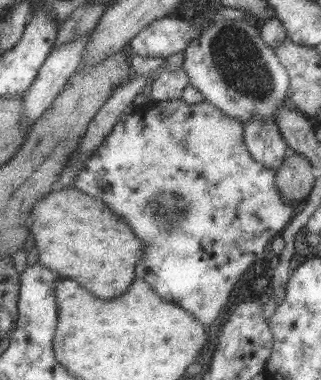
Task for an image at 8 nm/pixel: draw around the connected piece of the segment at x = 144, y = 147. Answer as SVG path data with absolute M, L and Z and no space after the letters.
M181 98L176 100L152 101L140 99L133 105L132 112L122 114L114 122L114 126L105 138L104 142L92 150L92 156L84 160L84 164L76 167L74 184L72 187L94 199L100 199L106 203L106 207L116 213L136 238L144 243L141 260L137 261L135 278L144 280L152 288L153 292L165 302L182 308L185 312L199 320L203 327L208 327L210 322L220 314L223 306L228 302L228 296L232 292L234 284L239 280L242 273L259 257L263 256L263 248L268 245L274 237L280 235L292 219L298 208L284 203L276 185L274 185L274 170L264 168L258 164L246 150L242 138L242 123L228 114L224 114L218 107L210 104L204 98L196 104L188 104Z

